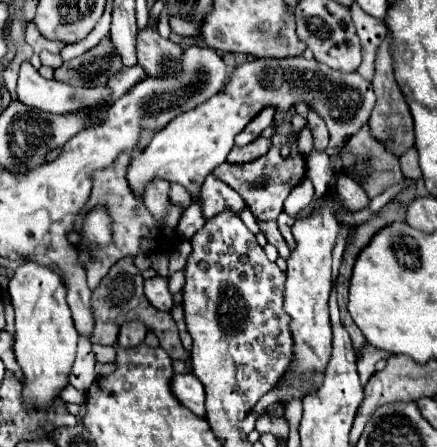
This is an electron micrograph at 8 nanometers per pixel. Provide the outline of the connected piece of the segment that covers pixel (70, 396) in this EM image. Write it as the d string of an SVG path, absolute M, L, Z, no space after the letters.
M66 384L64 388L62 388L62 392L60 392L60 398L62 400L66 400L66 402L76 402L76 404L80 404L82 406L82 412L78 414L78 420L82 422L82 418L84 418L84 406L86 406L86 400L84 400L84 394L80 394L72 384Z

